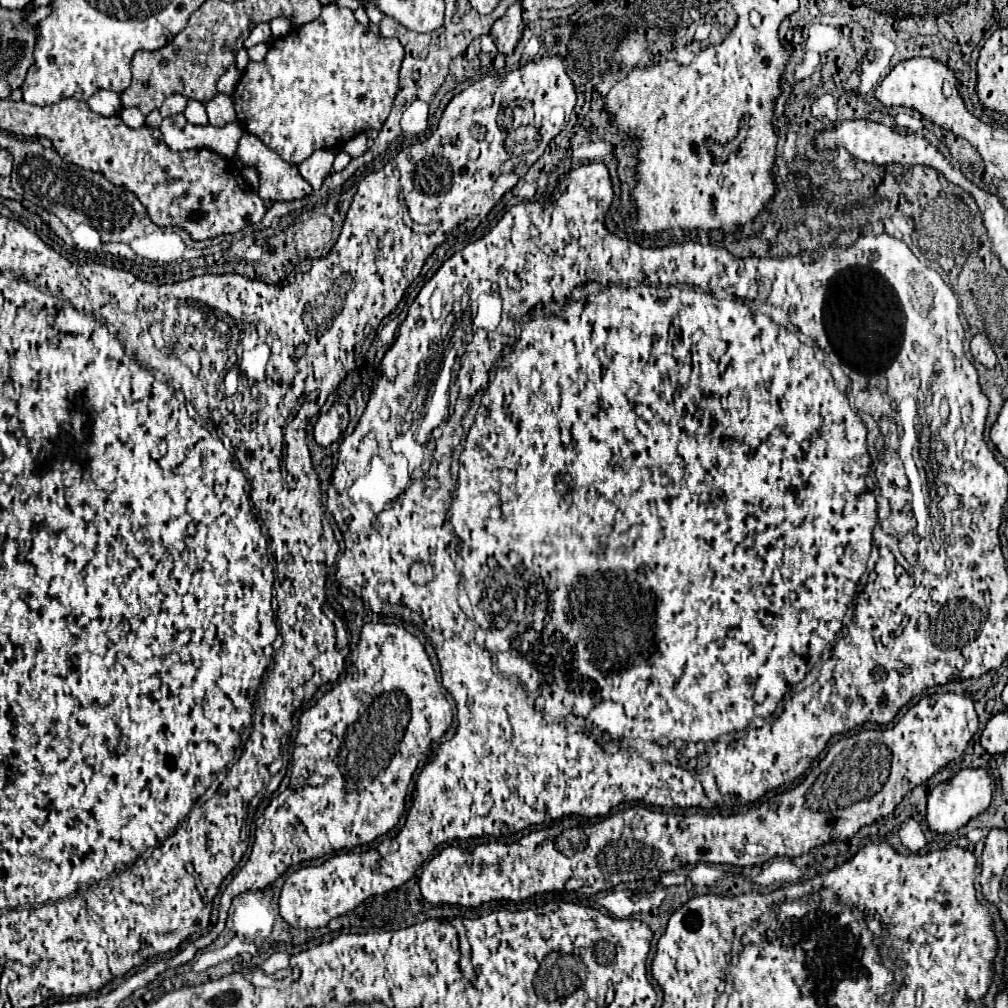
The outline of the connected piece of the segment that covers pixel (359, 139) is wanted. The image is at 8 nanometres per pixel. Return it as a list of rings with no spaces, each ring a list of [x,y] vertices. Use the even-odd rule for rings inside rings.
[[[359,134],[355,138],[351,138],[347,144],[343,144],[343,150],[351,156],[351,158],[357,158],[365,152],[365,144],[367,144],[367,136],[365,134]]]

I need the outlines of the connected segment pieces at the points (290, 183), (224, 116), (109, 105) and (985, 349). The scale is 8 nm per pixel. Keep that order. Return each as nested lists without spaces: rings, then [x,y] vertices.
[[[243,132],[239,140],[237,156],[245,166],[255,166],[259,170],[259,196],[269,202],[291,202],[309,196],[313,188],[305,184],[297,166],[281,160],[273,150],[269,150],[257,136]]]
[[[217,94],[209,102],[205,102],[205,110],[211,126],[225,126],[225,124],[237,122],[233,100],[227,94]]]
[[[99,90],[97,94],[93,94],[87,100],[89,108],[105,118],[109,116],[117,116],[121,110],[121,96],[117,92],[109,92],[109,90]]]
[[[973,336],[971,354],[985,368],[995,368],[995,364],[997,364],[997,356],[995,356],[995,352],[993,352],[993,348],[985,336]]]

